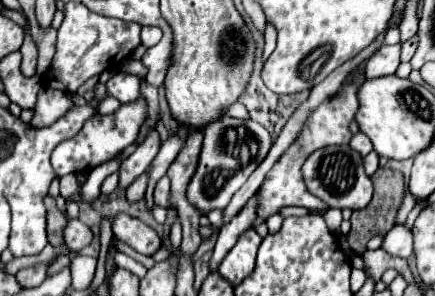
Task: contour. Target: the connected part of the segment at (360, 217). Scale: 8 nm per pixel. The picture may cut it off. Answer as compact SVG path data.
M378 169L372 175L374 197L372 201L352 213L352 231L348 233L350 249L356 255L366 251L366 243L380 233L388 233L394 225L398 205L404 195L404 175L392 169Z

